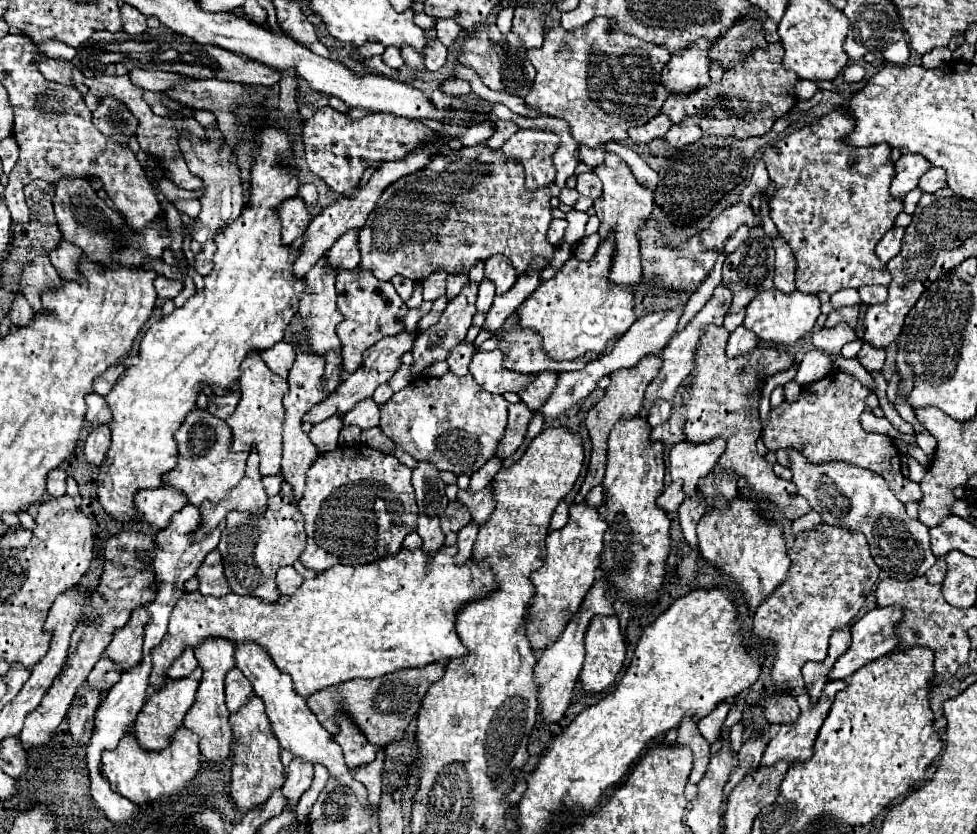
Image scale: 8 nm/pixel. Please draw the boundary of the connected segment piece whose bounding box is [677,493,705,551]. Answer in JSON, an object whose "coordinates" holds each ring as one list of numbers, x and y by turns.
{"coordinates":[[697,493,697,497,687,497,681,507,679,507,679,523,685,535,685,541,689,543,689,547,693,551,697,551,697,535,695,535,695,527,701,521,701,517,705,515,705,503,701,493]]}

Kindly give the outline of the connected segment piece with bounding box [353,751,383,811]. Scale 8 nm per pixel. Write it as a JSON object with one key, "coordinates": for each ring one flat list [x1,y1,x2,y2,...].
{"coordinates":[[379,751,377,753,377,759,373,761,373,763,369,763,369,765,363,765,361,769,355,769,353,771,353,777,357,779,357,781,361,781,363,785,367,785,367,791,369,791,369,801,371,801,371,805,375,807,375,811,377,811,377,807,379,807,379,797,381,797,381,761,383,761,383,751]]}

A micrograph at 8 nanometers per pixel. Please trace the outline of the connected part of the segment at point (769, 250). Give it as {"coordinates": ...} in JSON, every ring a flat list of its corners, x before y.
{"coordinates":[[753,227,749,239,737,247,737,251,729,253,723,263,723,285,733,293,733,301,729,307,729,315,745,309,753,297,761,291,773,289,773,263,775,263,775,249,773,241,763,233,761,227]]}

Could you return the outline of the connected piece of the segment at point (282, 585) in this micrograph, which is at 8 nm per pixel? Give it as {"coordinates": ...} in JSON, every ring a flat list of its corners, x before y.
{"coordinates":[[281,567,277,571,277,589,283,595,293,595,301,583,303,583,303,577,297,575,297,571,293,567]]}

